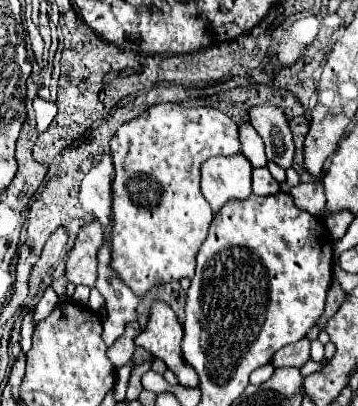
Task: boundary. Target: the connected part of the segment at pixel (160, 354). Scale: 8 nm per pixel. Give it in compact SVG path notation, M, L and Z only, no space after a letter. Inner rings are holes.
M154 301L146 329L136 337L136 345L144 347L152 357L162 359L184 387L198 387L198 373L182 355L182 325L176 313L164 301Z

